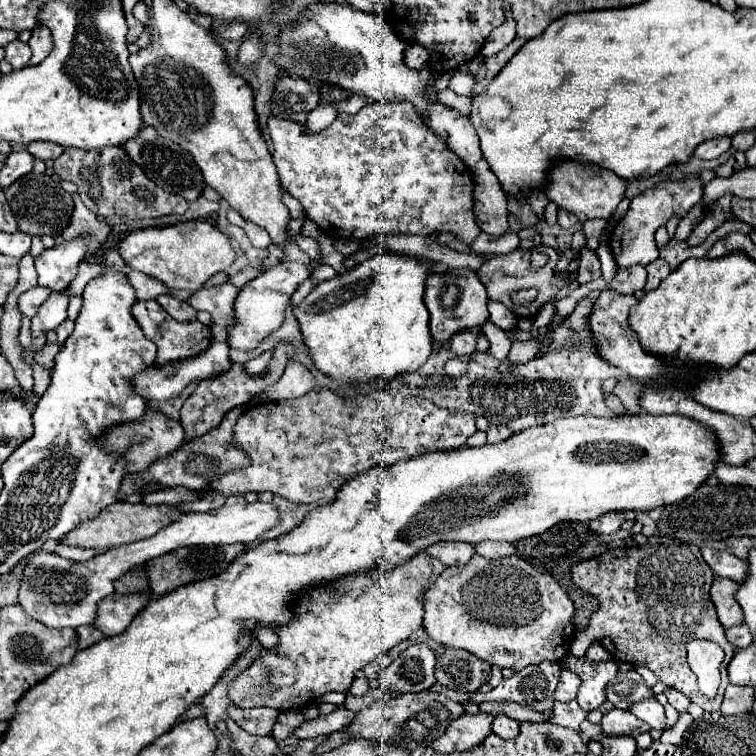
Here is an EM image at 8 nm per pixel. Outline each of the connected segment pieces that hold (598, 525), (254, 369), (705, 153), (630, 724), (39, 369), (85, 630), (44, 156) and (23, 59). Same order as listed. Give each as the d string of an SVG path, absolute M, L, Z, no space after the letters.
M611 512L611 514L603 514L603 518L595 518L589 522L589 528L597 534L615 534L621 524L631 518L631 512Z
M265 352L265 354L257 356L255 360L251 360L249 364L245 364L245 370L247 370L249 374L257 374L257 372L263 372L263 370L267 368L269 360L271 360L271 352Z
M713 138L713 140L703 142L695 150L695 156L703 160L713 160L713 158L719 158L723 152L727 152L729 148L731 148L731 138Z
M613 708L611 712L603 714L599 726L601 726L603 736L633 736L633 738L637 738L639 734L645 734L651 730L645 722L635 718L629 710L619 710L619 708Z
M35 364L33 366L33 378L35 378L35 390L47 390L47 386L51 382L51 370Z
M79 626L77 636L79 636L79 646L81 648L93 646L95 642L99 642L103 638L103 634L99 630L95 630L95 626Z
M31 142L31 144L27 144L27 152L39 160L49 160L49 158L55 160L63 154L63 150L65 148L55 144L55 142Z
M19 38L5 46L5 60L7 60L15 70L25 68L27 62L29 62L29 58L31 58L31 50L29 50L29 46L27 46L25 42L21 42Z

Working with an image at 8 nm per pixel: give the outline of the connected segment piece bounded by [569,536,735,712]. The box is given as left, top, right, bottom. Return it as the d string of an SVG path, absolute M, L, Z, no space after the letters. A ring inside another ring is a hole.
M649 536L643 546L607 550L601 556L571 566L571 580L577 588L599 600L599 608L591 614L589 630L575 634L569 646L573 656L583 658L593 642L601 642L615 660L649 668L665 686L681 690L705 712L719 708L729 684L727 664L733 658L735 648L727 642L725 628L719 624L715 606L711 604L709 588L713 572L707 562L703 562L699 546L675 538ZM695 638L717 642L725 650L721 686L715 698L705 698L699 692L697 676L687 664L685 646Z

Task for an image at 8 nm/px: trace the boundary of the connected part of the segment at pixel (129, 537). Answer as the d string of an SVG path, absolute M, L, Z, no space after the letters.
M115 502L115 504L107 506L95 518L91 518L87 522L81 522L75 530L71 530L59 542L67 544L67 546L79 546L79 548L109 550L109 548L117 548L121 544L129 544L129 542L135 542L135 540L145 540L145 538L157 534L167 524L175 522L177 518L179 518L179 508L177 506L145 506L145 504Z

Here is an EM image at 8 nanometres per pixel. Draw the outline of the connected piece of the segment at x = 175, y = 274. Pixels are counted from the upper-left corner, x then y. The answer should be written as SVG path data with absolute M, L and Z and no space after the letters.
M203 220L181 222L165 228L143 228L127 234L117 246L123 262L169 288L199 290L213 274L233 264L235 252L229 238L213 224Z

